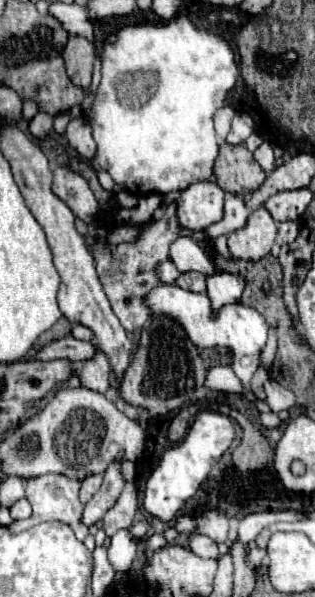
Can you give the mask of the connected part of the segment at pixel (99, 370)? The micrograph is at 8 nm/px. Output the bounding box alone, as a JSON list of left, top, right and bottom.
[79,352,111,394]

